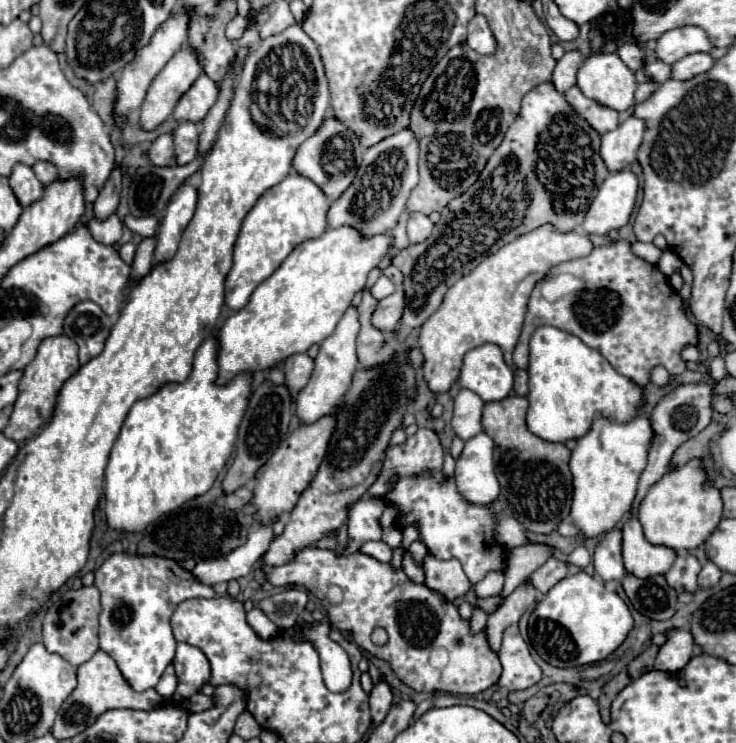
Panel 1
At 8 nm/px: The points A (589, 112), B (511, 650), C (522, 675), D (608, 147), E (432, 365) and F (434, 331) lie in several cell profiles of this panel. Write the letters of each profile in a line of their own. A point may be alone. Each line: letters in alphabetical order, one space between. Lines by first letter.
A
B C
D
E F

